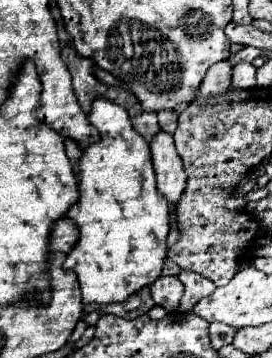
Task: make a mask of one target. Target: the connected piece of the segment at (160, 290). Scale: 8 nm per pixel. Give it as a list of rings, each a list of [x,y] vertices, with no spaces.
[[[161,276],[151,286],[151,296],[157,306],[163,306],[167,312],[177,310],[179,300],[183,296],[183,284],[177,276]]]

